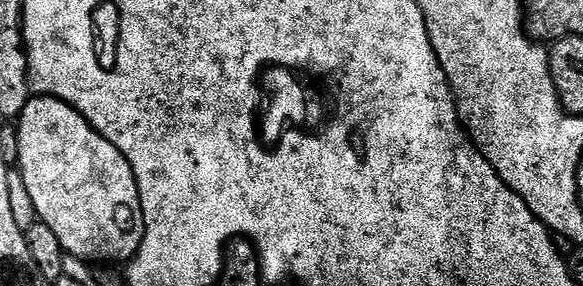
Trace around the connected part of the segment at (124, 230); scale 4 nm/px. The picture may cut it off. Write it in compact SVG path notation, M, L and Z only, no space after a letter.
M41 95L28 99L25 109L19 114L19 164L17 170L25 181L25 189L29 189L29 197L33 197L33 209L38 222L49 225L53 229L57 241L61 241L64 252L71 255L72 260L84 264L103 263L99 265L115 265L135 258L143 240L143 210L141 197L137 189L137 181L133 177L133 169L129 161L101 133L97 133L85 121L77 109L73 109L65 101Z

